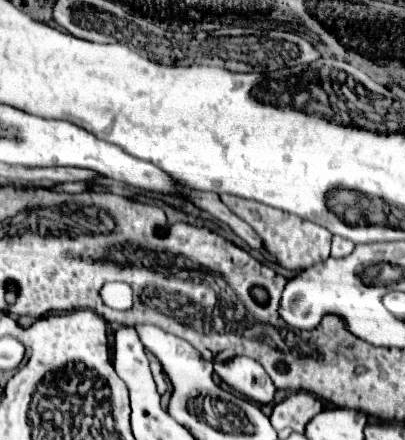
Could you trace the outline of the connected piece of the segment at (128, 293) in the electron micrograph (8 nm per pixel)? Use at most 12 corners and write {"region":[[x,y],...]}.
{"region":[[108,282],[102,300],[116,310],[130,310],[133,291],[124,282]]}

